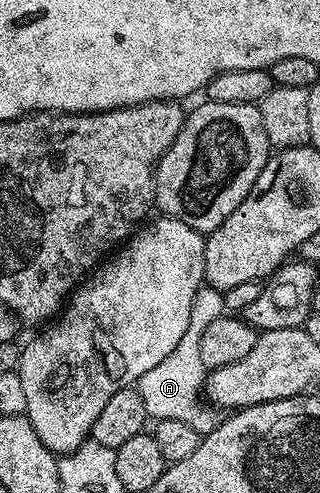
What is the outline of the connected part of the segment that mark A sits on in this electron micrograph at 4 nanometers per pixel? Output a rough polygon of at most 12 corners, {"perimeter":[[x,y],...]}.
{"perimeter":[[204,284],[179,345],[137,382],[147,417],[188,422],[220,423],[201,401],[208,370],[200,341],[225,313]]}

